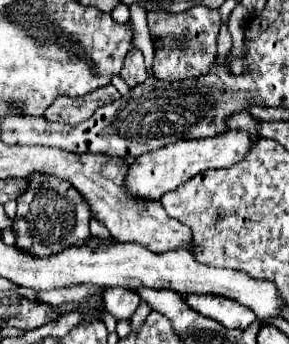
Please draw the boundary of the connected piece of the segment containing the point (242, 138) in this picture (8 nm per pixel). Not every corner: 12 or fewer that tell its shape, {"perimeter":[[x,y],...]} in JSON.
{"perimeter":[[227,129],[143,153],[125,183],[157,201],[201,171],[243,161],[253,139]]}

